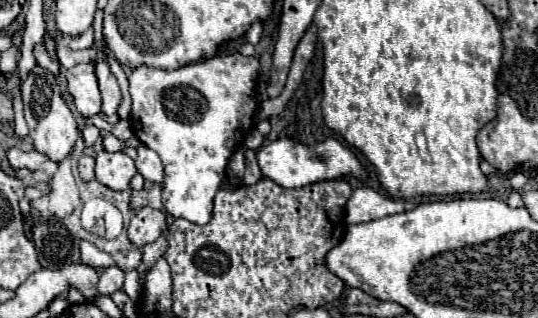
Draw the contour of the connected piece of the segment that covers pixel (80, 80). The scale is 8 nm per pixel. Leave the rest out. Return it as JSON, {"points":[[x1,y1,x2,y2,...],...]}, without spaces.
{"points":[[79,63,65,71,67,91,73,95,73,103,81,117,91,117,101,113,101,93,97,87,95,65]]}

